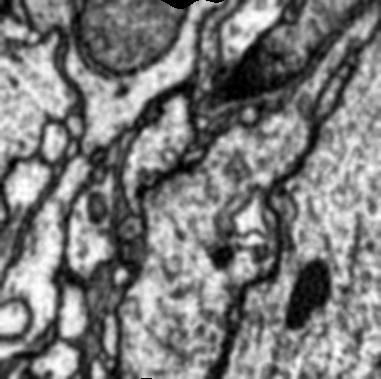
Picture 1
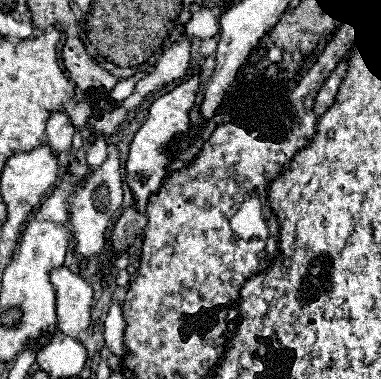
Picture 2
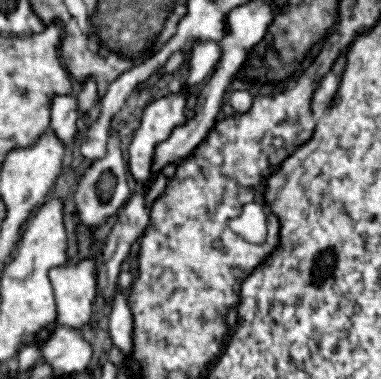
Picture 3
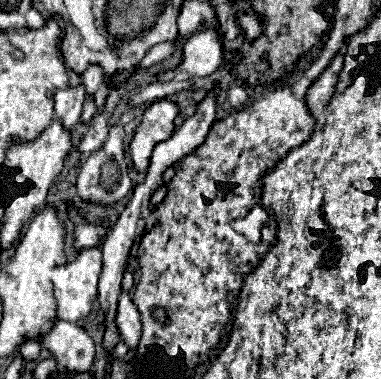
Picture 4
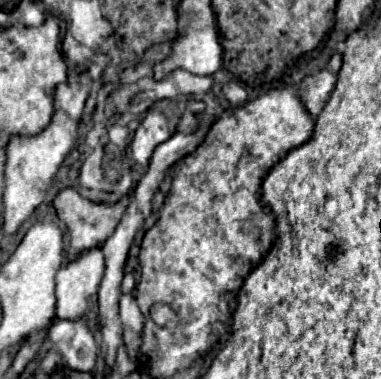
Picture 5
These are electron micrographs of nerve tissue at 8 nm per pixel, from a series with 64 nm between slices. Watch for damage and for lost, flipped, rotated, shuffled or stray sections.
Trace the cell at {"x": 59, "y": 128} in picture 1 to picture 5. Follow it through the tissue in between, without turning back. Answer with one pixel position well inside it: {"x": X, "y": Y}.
{"x": 72, "y": 94}

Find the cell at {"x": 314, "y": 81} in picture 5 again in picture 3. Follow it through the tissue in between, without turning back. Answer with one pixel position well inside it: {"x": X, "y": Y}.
{"x": 330, "y": 84}

